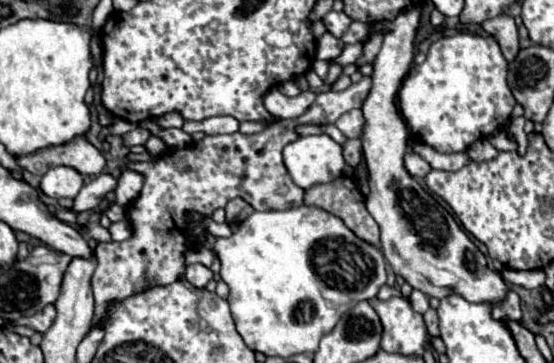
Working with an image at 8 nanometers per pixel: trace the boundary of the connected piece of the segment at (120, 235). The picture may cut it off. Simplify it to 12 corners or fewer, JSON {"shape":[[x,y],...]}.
{"shape":[[112,223],[108,231],[112,241],[128,239],[128,223]]}

